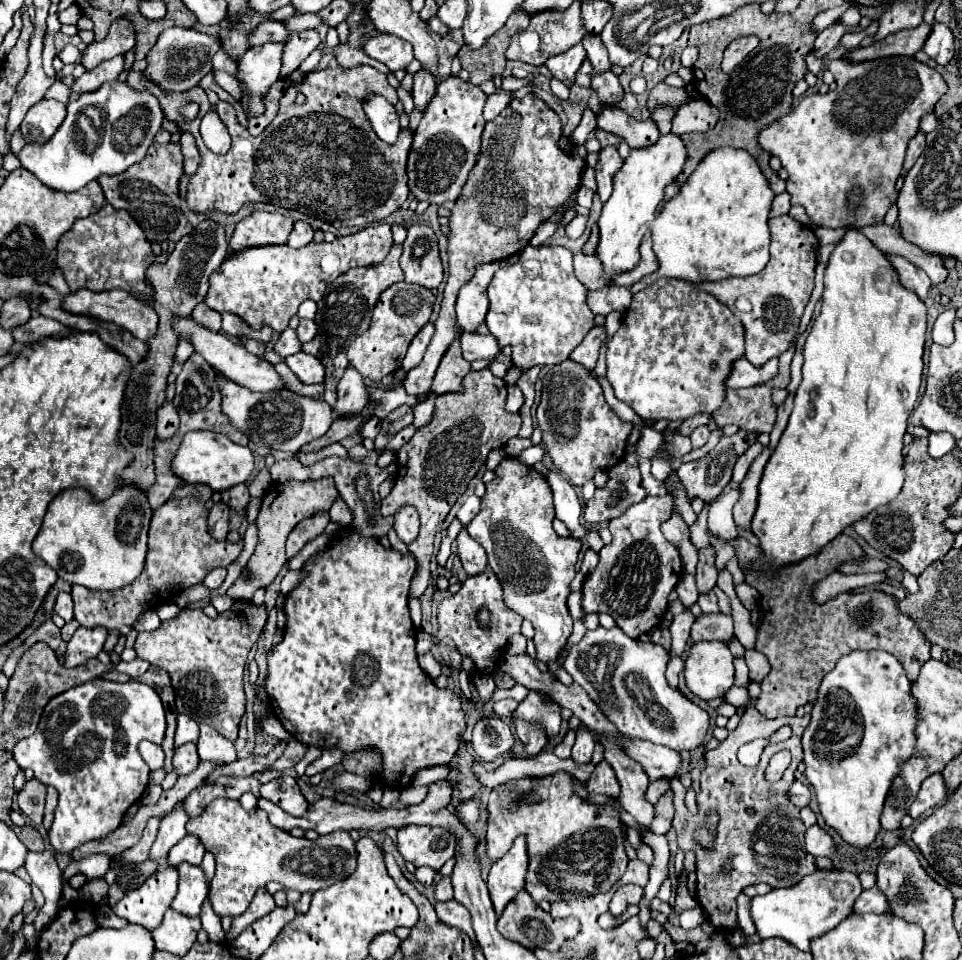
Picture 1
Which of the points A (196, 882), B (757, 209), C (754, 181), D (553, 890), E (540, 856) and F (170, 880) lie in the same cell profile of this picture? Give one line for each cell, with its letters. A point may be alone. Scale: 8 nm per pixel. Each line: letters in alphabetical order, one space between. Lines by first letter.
A
B C
D E
F

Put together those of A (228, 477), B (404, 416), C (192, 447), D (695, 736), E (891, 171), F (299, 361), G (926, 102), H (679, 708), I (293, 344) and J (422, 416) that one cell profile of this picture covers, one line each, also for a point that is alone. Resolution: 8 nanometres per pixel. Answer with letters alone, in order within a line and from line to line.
A C
B
D H
E G
F
I
J

